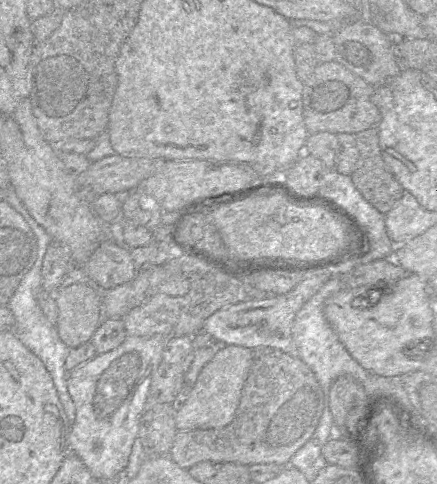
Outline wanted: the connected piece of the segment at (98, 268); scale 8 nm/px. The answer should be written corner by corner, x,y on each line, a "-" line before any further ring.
113,240
103,241
81,268
105,290
131,281
138,273
130,249
118,246

